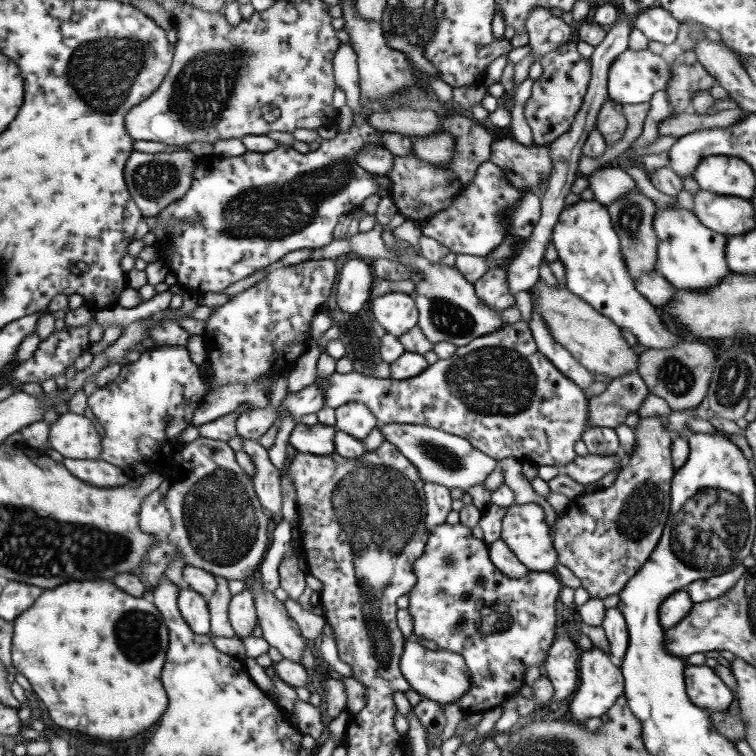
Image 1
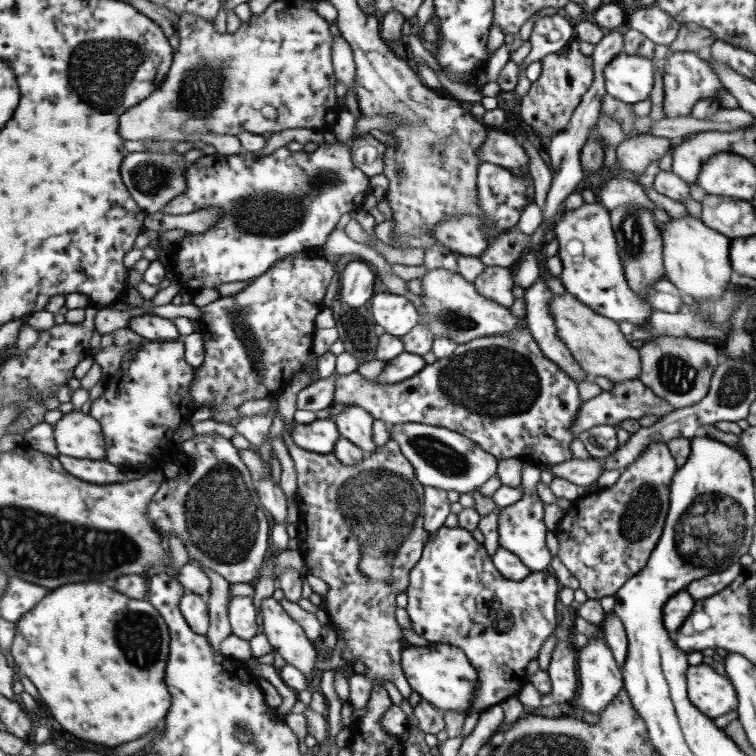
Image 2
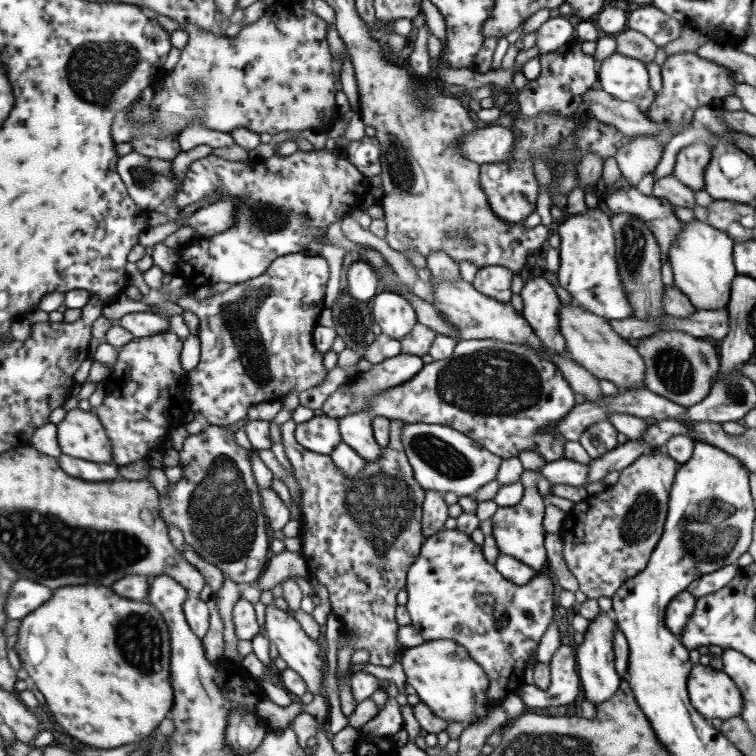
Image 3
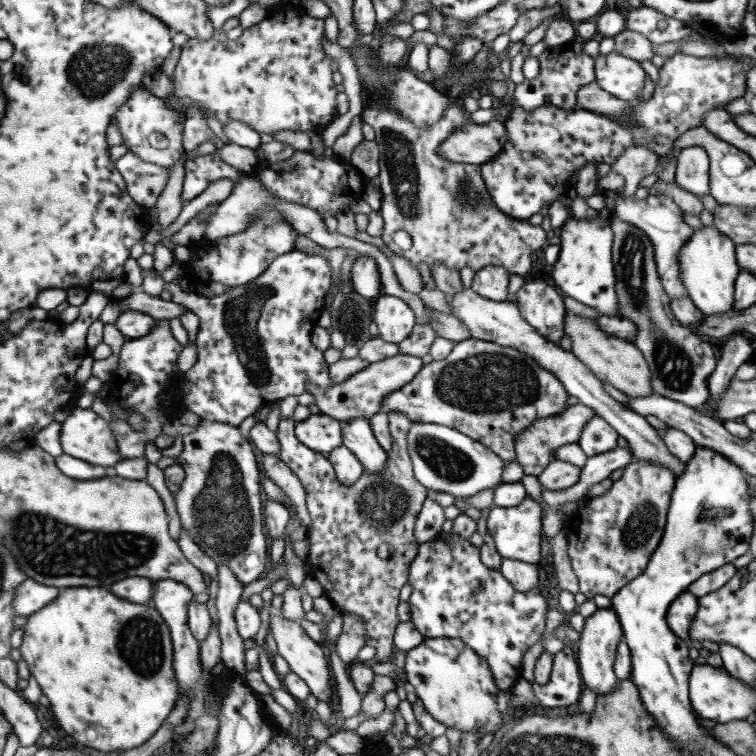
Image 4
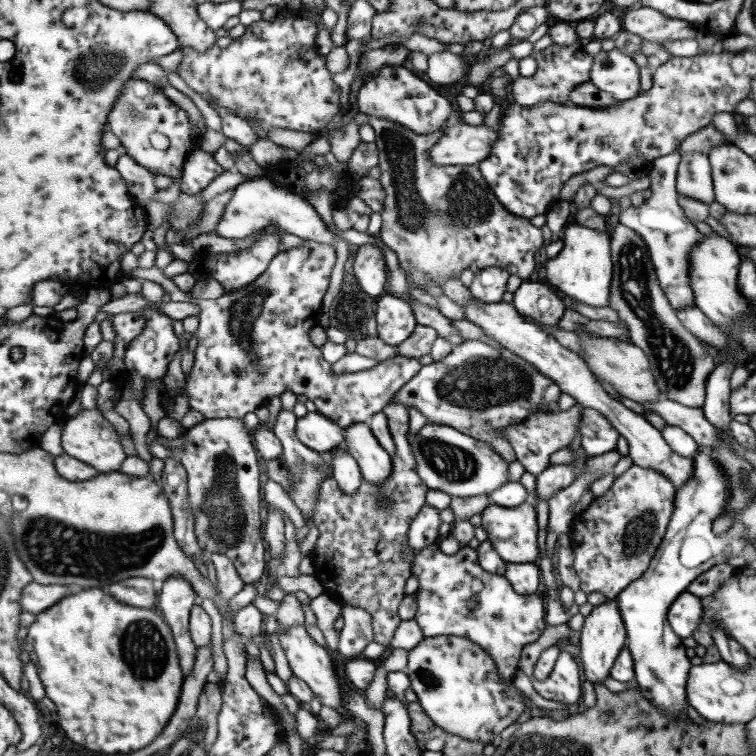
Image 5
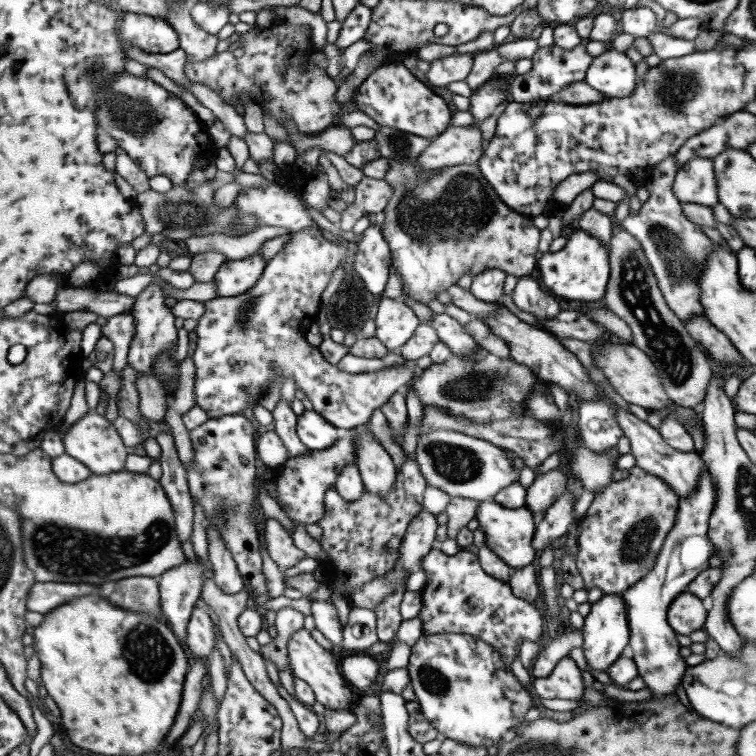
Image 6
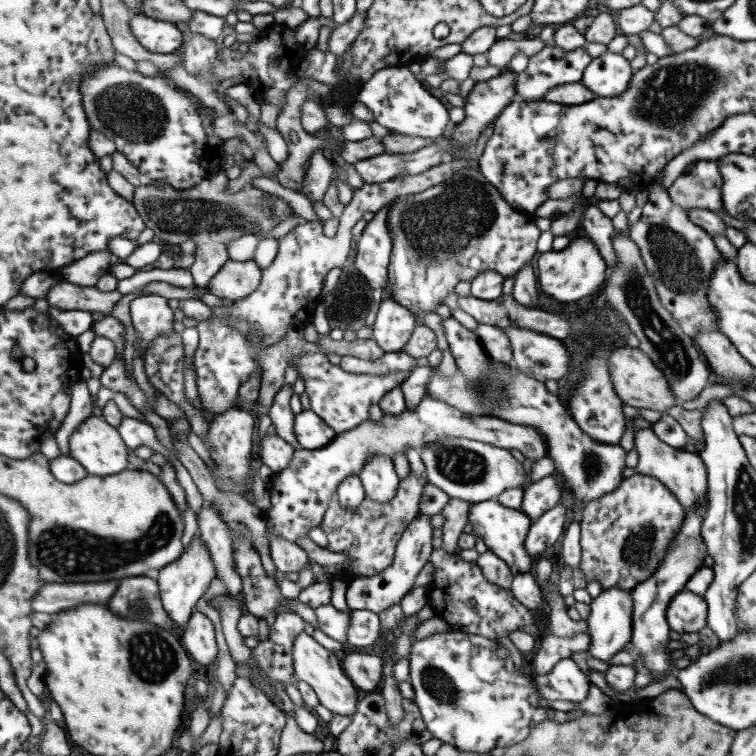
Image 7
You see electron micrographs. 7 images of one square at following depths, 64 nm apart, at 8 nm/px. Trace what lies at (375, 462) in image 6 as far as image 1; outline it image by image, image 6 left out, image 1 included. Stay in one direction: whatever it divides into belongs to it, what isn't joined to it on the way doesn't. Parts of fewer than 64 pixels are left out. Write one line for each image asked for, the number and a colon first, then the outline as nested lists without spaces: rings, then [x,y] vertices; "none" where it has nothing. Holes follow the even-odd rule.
1: [[[351,402],[335,410],[335,430],[347,432],[365,444],[365,438],[377,428],[379,420],[361,402]]]
2: [[[347,406],[347,410],[333,416],[333,420],[339,428],[339,434],[345,436],[355,446],[359,446],[363,450],[363,456],[371,456],[377,450],[373,442],[375,418],[367,410],[359,406]]]
3: [[[353,412],[339,418],[341,442],[351,446],[365,462],[381,458],[381,446],[373,436],[373,418],[367,412]]]
4: [[[353,418],[349,422],[341,422],[343,430],[343,446],[353,452],[353,456],[361,462],[363,470],[369,474],[379,474],[387,466],[387,452],[377,444],[375,432],[367,418]]]
5: [[[363,422],[347,426],[343,430],[343,438],[345,450],[359,464],[363,480],[367,480],[373,488],[379,488],[383,482],[387,482],[393,468],[393,458],[379,446],[377,438],[371,434],[371,428]]]

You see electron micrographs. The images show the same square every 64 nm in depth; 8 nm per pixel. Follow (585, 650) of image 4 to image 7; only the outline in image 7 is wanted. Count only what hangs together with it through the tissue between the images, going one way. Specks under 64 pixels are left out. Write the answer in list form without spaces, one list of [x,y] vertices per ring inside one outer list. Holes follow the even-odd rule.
[[[607,588],[603,592],[599,592],[599,598],[591,600],[591,612],[587,616],[587,632],[589,634],[589,648],[585,652],[585,656],[589,660],[599,660],[599,662],[607,662],[611,664],[611,658],[617,652],[623,652],[625,644],[631,642],[631,616],[633,616],[633,600],[631,594],[619,588]]]

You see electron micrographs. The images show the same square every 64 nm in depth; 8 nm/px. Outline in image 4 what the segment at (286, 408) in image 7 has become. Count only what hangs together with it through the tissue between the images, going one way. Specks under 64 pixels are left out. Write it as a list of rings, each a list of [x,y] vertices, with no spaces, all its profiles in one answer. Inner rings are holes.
[[[389,412],[389,432],[393,438],[391,452],[387,452],[387,466],[379,474],[369,474],[365,472],[353,486],[343,486],[335,478],[335,470],[331,466],[329,456],[315,452],[307,444],[303,444],[297,436],[297,422],[293,418],[281,420],[281,426],[277,430],[277,436],[281,440],[281,458],[293,468],[293,472],[301,478],[301,482],[307,488],[307,506],[309,506],[309,516],[311,516],[311,528],[307,532],[309,540],[309,574],[315,578],[325,594],[331,598],[333,606],[339,608],[341,614],[355,614],[365,622],[365,646],[375,648],[375,658],[379,664],[391,660],[395,652],[395,628],[399,624],[397,618],[397,606],[399,606],[399,590],[407,584],[407,572],[417,556],[419,544],[415,542],[413,530],[415,530],[415,520],[417,514],[423,508],[423,502],[427,498],[427,488],[419,484],[413,476],[413,466],[411,458],[407,452],[407,432],[413,426],[413,422],[403,416],[401,412]]]

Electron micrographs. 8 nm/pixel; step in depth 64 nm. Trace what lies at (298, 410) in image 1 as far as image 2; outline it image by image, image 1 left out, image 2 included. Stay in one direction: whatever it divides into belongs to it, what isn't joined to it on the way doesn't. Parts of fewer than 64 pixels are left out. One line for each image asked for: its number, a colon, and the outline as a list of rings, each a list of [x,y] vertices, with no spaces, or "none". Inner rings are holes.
2: [[[331,374],[325,380],[319,380],[315,384],[309,384],[305,390],[301,390],[297,394],[297,410],[325,410],[331,406],[333,402],[333,394],[335,394],[335,384],[337,384],[339,374]]]

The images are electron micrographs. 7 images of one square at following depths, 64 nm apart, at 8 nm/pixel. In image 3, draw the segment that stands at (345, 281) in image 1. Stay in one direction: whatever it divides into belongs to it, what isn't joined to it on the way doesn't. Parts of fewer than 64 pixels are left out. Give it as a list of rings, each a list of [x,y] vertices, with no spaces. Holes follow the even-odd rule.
[[[359,260],[349,266],[347,270],[347,292],[351,294],[351,300],[369,304],[373,296],[377,296],[377,274],[371,266],[371,262]]]

